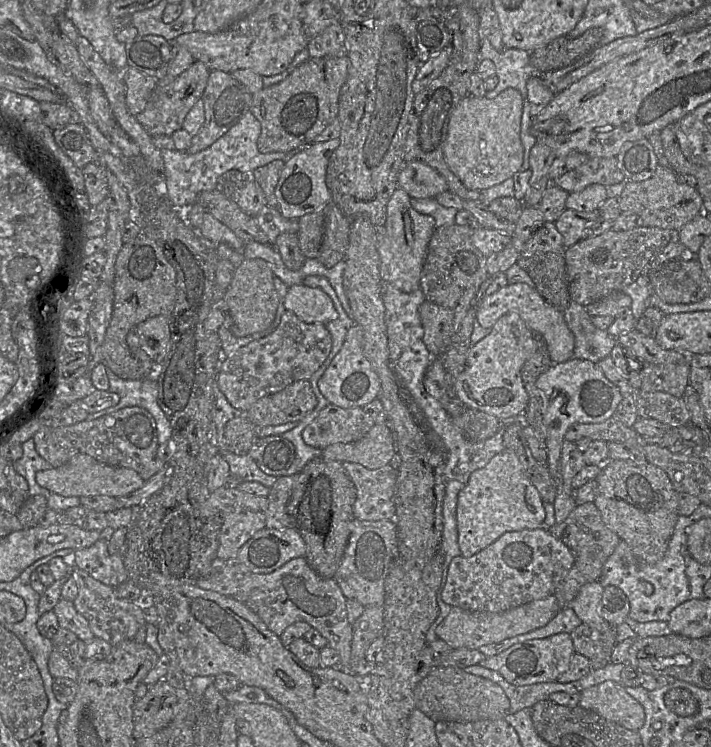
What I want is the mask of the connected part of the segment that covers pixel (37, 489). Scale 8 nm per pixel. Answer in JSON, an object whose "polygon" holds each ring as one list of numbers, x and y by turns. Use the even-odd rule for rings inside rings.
{"polygon":[[32,438,23,442,21,445,23,455,19,460,13,462,15,470,26,479,30,496,43,495,48,499,52,493,37,483,36,474,39,471,49,470,53,467,37,453]]}

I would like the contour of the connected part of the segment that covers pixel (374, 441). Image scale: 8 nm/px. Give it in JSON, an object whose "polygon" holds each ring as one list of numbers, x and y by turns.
{"polygon":[[388,423,375,424,360,440,331,444,321,457,325,460,359,463,368,469,379,469,396,459,394,435]]}

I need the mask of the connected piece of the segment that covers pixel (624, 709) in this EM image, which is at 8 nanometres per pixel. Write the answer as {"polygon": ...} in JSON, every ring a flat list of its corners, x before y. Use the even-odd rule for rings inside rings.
{"polygon":[[605,681,585,689,578,705,631,731,639,731,645,722,642,705,627,693,621,682]]}

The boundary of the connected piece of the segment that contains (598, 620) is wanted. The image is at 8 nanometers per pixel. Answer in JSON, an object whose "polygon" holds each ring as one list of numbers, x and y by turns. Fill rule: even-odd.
{"polygon":[[599,581,587,583,568,605,583,623,600,631,606,631,610,627,610,624,600,615,603,591,604,587]]}

